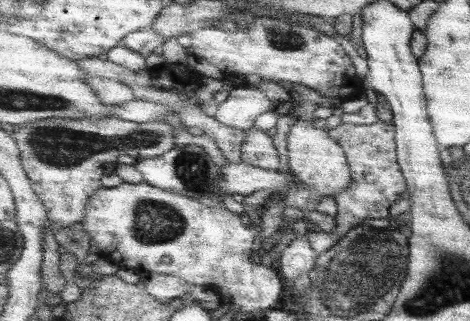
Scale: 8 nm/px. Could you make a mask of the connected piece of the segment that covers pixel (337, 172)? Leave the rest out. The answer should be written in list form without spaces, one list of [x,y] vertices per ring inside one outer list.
[[[297,121],[289,133],[289,165],[291,175],[299,181],[299,187],[309,187],[319,191],[325,197],[333,197],[353,185],[353,171],[345,149],[333,139],[333,133],[327,133],[321,123]]]

